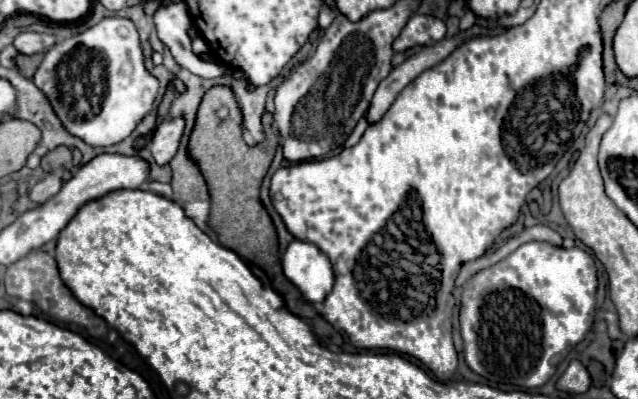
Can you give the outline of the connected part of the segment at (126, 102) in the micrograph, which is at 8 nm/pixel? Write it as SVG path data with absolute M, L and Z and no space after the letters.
M108 16L82 34L60 40L48 48L34 74L34 84L44 92L62 126L90 146L112 146L128 138L136 124L150 112L158 92L158 80L146 72L138 28L130 18L122 16Z

